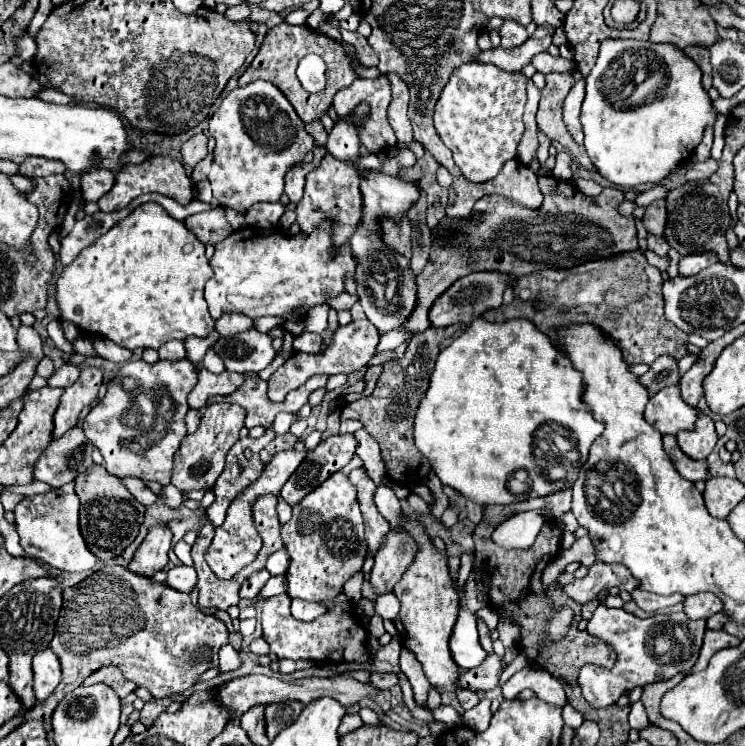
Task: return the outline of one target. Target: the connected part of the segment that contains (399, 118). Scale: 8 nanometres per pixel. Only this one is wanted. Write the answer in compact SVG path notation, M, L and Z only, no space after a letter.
M388 74L388 80L392 82L392 102L388 108L388 122L394 128L398 142L410 144L412 138L412 122L408 122L408 86L396 76Z

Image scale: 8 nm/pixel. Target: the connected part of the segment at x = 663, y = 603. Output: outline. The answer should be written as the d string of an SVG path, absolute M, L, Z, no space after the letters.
M636 588L632 592L632 600L644 610L644 612L658 612L658 610L664 610L672 604L678 604L684 600L682 594L672 594L672 596L658 596L658 594L650 594L650 592L644 592L640 588Z

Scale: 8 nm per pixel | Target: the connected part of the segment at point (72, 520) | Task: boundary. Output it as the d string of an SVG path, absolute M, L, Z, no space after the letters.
M52 490L48 494L38 494L32 498L22 498L14 508L16 530L20 534L20 544L26 556L40 558L58 570L86 572L92 570L98 558L88 550L84 536L80 532L80 500L76 494L64 494L62 490Z

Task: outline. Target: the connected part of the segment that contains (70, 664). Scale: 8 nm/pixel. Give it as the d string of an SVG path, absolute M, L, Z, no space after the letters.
M106 566L94 572L80 584L64 588L62 598L64 604L56 624L56 634L50 642L52 652L58 654L62 664L62 682L48 700L36 702L32 710L24 712L24 720L42 720L46 726L50 724L52 712L64 698L64 694L78 688L86 676L102 666L118 666L130 682L134 682L136 686L144 686L152 696L162 698L184 692L192 684L196 684L206 670L218 664L218 650L228 642L226 624L194 606L188 594L172 590L170 586L156 582L154 578L136 576L124 566Z

